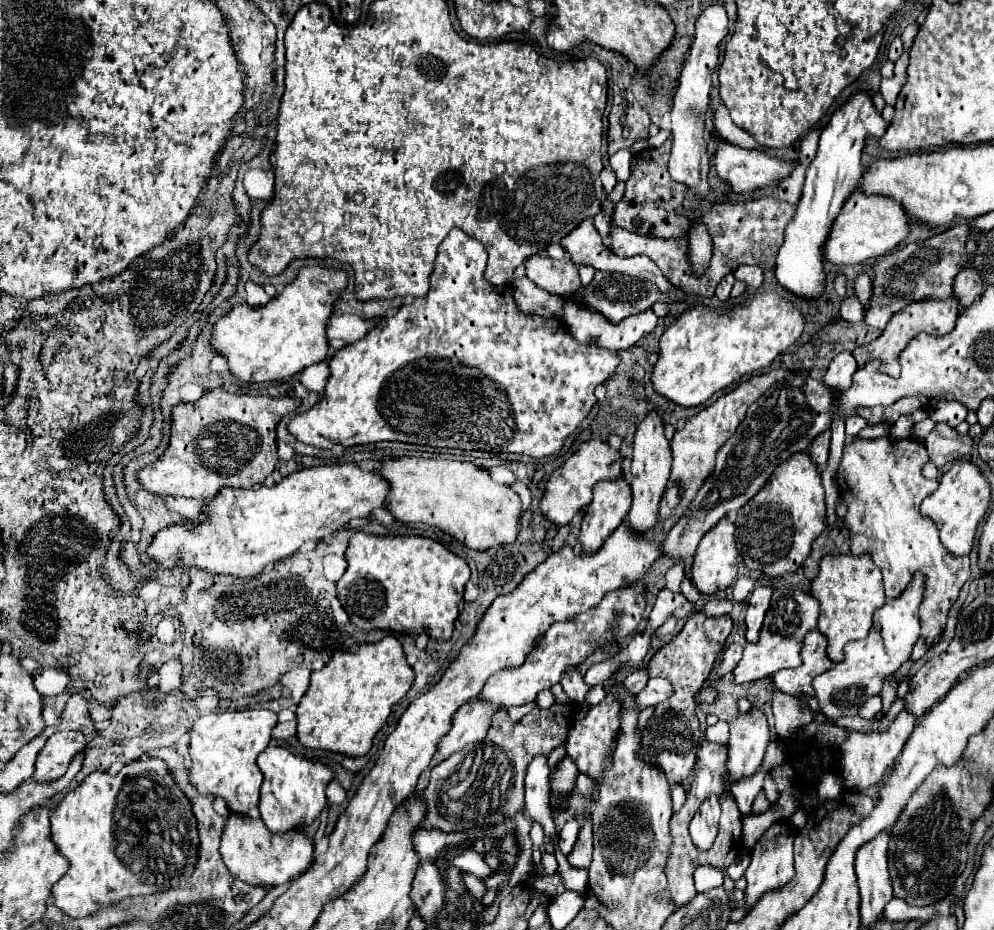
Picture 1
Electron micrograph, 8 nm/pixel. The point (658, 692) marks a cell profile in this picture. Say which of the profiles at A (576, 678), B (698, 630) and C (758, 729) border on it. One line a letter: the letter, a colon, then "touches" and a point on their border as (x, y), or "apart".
A: apart
B: touches (671, 686)
C: apart

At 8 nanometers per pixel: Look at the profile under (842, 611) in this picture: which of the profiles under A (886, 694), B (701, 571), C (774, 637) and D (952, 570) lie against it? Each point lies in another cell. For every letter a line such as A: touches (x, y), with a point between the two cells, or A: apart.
A: apart
B: apart
C: touches (820, 606)
D: touches (876, 565)

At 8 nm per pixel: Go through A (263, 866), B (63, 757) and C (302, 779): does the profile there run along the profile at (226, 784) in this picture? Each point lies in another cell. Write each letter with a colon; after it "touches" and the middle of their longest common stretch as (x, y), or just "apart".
A: touches (237, 812)
B: apart
C: touches (262, 773)

